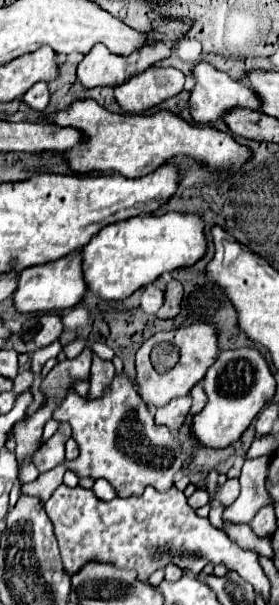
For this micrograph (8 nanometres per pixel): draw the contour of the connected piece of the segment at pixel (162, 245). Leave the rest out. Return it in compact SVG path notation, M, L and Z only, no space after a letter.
M166 213L166 215L140 215L130 217L100 229L88 245L80 249L82 255L82 271L86 289L96 293L104 301L120 301L130 297L136 289L152 283L160 273L172 271L178 267L186 267L196 263L206 253L206 239L204 239L204 223L198 215L182 215L182 213Z

